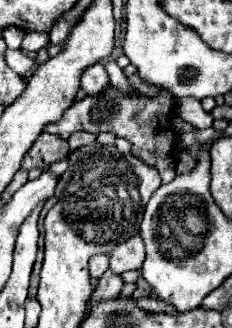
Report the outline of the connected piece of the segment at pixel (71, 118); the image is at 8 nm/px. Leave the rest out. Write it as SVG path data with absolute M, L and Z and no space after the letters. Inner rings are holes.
M110 87L108 91L104 91L104 95L96 95L96 97L86 95L82 101L76 101L64 113L64 119L60 119L60 123L52 123L52 127L48 127L48 133L56 133L62 139L68 139L76 131L88 131L88 133L112 131L116 137L128 139L132 143L132 155L156 167L162 177L162 183L168 183L176 177L176 171L174 171L176 133L168 123L168 111L174 111L174 99L168 91L162 91L158 97L130 99L122 95L118 89Z

